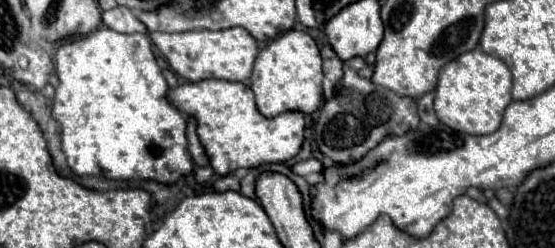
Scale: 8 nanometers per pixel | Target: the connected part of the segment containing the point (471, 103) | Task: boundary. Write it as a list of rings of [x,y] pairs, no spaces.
[[[474,49],[462,53],[460,57],[456,57],[454,61],[450,61],[440,69],[434,97],[434,111],[444,125],[456,129],[458,133],[488,135],[500,127],[504,109],[512,101],[510,89],[512,89],[512,73],[506,67],[506,63],[494,55],[484,53],[482,49]]]

